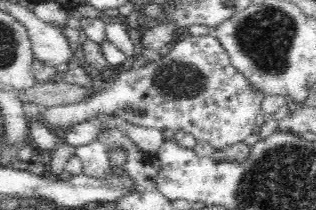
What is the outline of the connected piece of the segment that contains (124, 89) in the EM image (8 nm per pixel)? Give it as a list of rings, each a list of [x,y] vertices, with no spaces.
[[[212,31],[202,35],[187,35],[177,40],[171,50],[162,51],[159,60],[149,62],[139,59],[134,67],[121,70],[117,76],[106,80],[99,92],[95,92],[91,98],[68,105],[44,106],[33,119],[38,119],[45,128],[60,131],[77,124],[95,122],[101,116],[116,118],[141,128],[155,128],[171,134],[183,132],[189,134],[198,144],[206,144],[215,151],[222,151],[227,146],[245,142],[247,136],[253,134],[265,95],[265,91],[254,86],[248,76],[233,66],[229,53]]]

